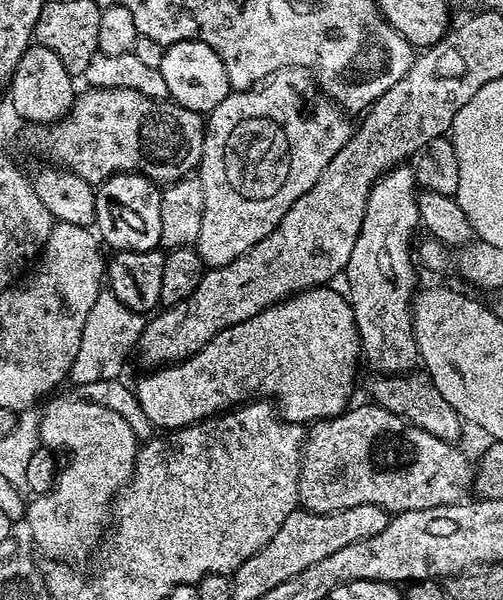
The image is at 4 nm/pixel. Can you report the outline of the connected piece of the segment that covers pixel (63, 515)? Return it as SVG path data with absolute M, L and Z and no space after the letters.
M77 395L66 396L64 398L56 398L57 396L51 397L50 401L45 410L44 414L39 415L40 422L40 440L41 443L46 447L49 446L52 450L69 450L72 453L72 467L69 470L64 470L55 477L54 485L48 490L43 496L33 497L26 506L26 523L28 522L28 530L32 533L32 538L36 541L37 546L46 554L50 554L50 558L54 560L67 560L69 563L76 563L78 559L82 559L92 548L92 544L95 542L96 537L99 536L104 521L109 521L110 518L110 507L113 505L114 499L125 486L128 485L128 481L132 479L133 474L136 472L136 455L138 453L138 439L134 431L131 430L130 424L126 422L117 412L114 412L104 406L100 406L96 403L92 403L89 400L81 398Z

